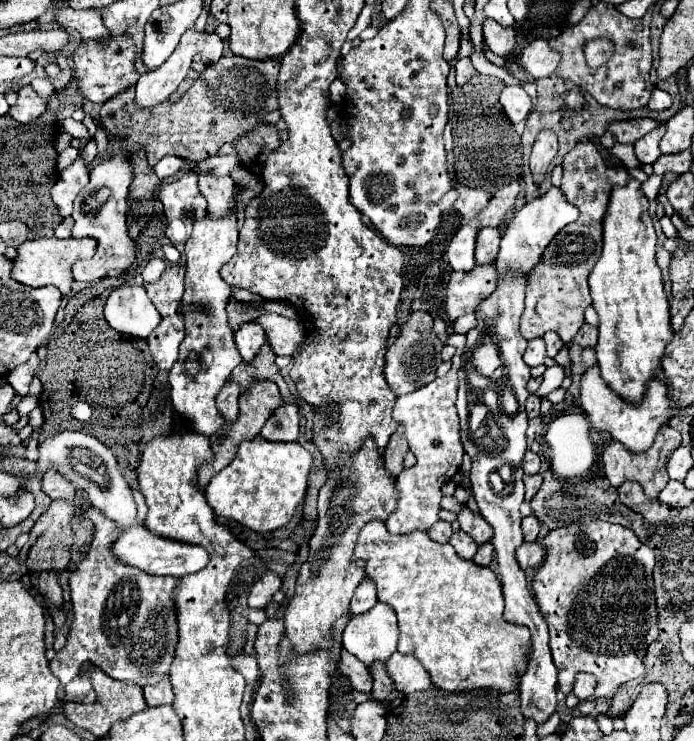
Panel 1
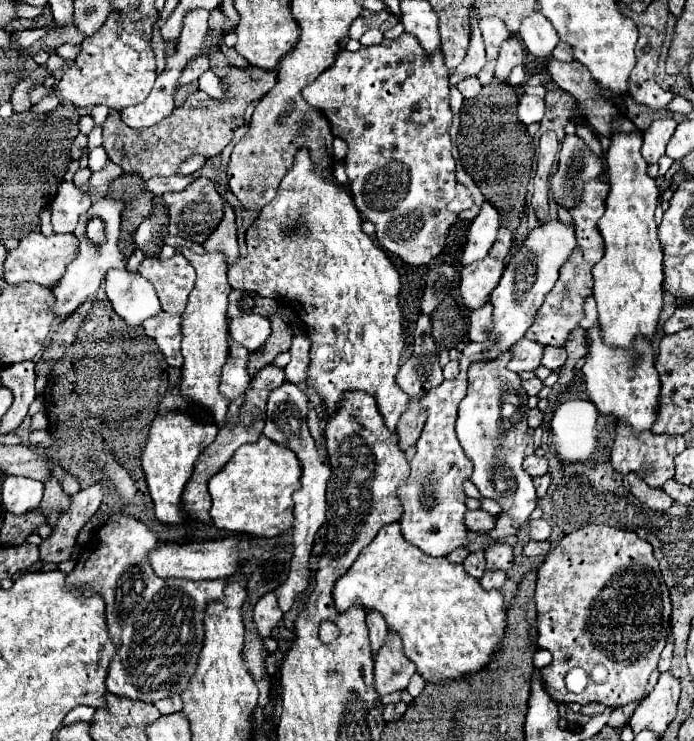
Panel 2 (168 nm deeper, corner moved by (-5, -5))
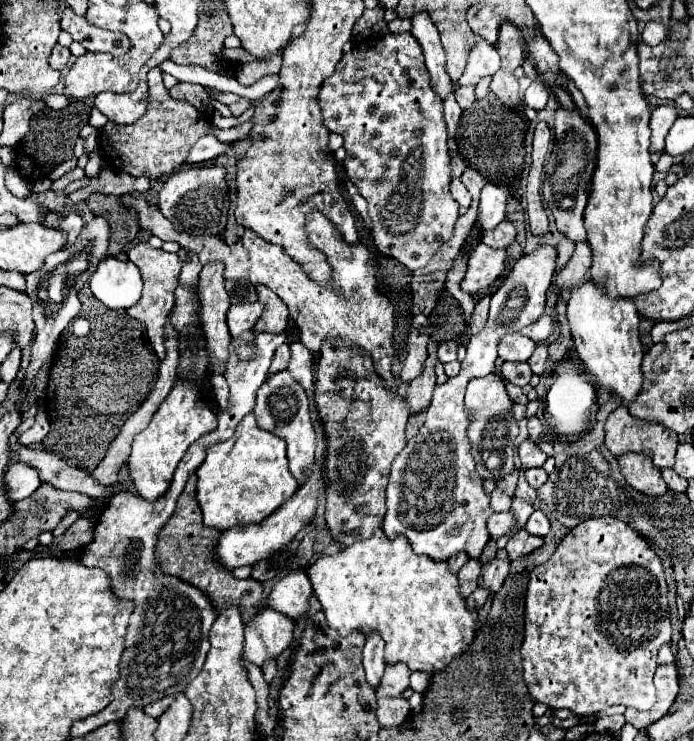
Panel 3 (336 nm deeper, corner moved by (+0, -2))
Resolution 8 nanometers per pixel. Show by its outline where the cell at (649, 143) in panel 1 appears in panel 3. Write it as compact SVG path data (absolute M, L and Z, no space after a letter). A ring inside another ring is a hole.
M662 105L662 107L652 109L652 117L650 117L650 129L652 129L650 153L664 151L664 137L670 131L676 117L678 117L678 111L676 111L674 105Z

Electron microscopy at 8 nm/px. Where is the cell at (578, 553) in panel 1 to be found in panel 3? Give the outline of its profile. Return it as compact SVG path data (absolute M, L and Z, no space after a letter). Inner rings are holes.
M600 517L600 519L586 519L574 529L568 531L568 535L560 541L552 557L530 571L528 581L528 593L526 593L526 631L524 631L524 643L522 643L522 661L524 661L524 681L534 701L546 703L552 709L570 709L578 715L592 715L596 711L608 709L610 705L624 705L634 709L650 709L656 701L654 693L654 669L656 669L656 653L664 643L670 643L672 639L672 625L670 625L670 607L668 607L668 585L662 571L662 561L656 555L656 551L646 543L646 539L636 533L632 527L628 527L624 521L616 517Z

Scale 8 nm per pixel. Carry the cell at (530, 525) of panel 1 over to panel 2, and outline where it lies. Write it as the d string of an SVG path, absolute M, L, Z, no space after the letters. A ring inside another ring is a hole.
M541 518L541 520L531 520L529 522L529 536L533 540L547 540L551 536L551 526Z

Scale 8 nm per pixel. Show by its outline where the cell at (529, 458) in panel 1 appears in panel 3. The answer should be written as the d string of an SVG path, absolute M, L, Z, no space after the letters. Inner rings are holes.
M530 439L524 441L520 447L518 447L518 453L520 453L520 461L522 461L522 469L530 469L530 467L542 467L544 461L546 461L546 453L542 453Z

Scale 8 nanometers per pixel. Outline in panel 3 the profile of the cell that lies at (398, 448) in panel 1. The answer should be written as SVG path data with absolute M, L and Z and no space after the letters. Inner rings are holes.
M430 341L428 345L428 359L424 363L424 371L418 379L414 379L410 385L408 385L408 391L406 395L402 395L402 399L406 401L408 409L410 409L410 415L418 415L422 411L428 409L430 405L430 399L432 399L432 389L436 385L436 375L434 375L434 365L438 361L436 357L436 343Z

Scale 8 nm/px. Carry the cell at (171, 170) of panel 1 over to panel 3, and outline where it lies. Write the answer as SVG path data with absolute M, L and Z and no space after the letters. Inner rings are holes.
M204 135L202 139L198 139L198 143L192 145L192 149L190 149L188 157L186 157L186 163L196 165L196 163L202 163L202 161L214 159L214 157L222 155L228 147L230 147L230 143L220 143L212 135Z

